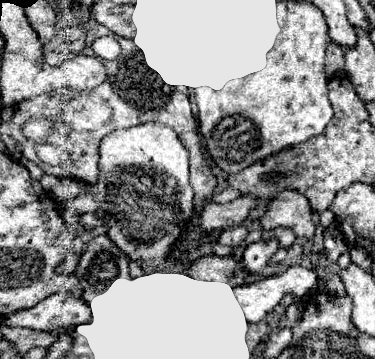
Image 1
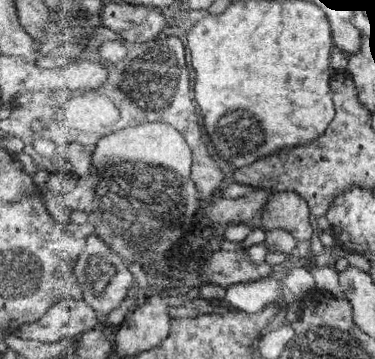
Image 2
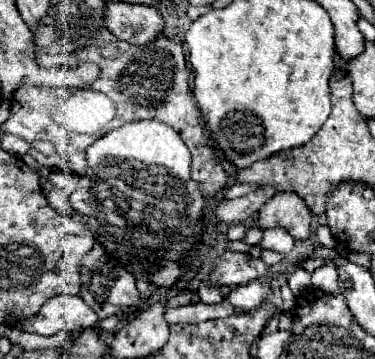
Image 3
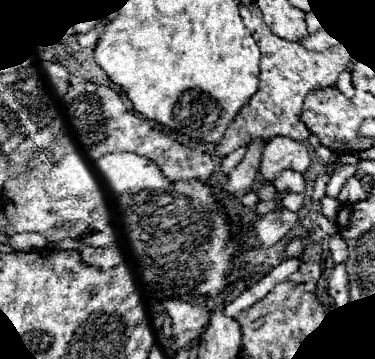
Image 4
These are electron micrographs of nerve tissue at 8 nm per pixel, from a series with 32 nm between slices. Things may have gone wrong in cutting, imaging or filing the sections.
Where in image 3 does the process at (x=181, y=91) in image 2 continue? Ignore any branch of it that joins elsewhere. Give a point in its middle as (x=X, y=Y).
(x=151, y=83)

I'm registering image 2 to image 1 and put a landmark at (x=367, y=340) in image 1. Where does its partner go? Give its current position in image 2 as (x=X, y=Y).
(x=369, y=341)

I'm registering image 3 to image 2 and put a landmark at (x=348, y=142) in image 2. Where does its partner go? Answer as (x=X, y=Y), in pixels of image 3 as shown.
(x=345, y=142)

